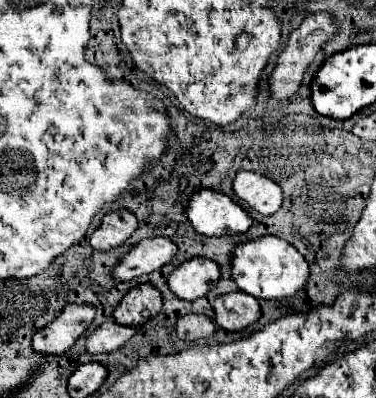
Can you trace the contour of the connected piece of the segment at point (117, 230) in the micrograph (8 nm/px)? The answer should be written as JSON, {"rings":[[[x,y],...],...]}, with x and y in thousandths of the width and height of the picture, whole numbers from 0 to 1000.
{"rings":[[[303,530],[271,550],[266,575],[239,595],[239,616],[261,631],[319,621],[367,575],[367,550],[346,530]]]}

